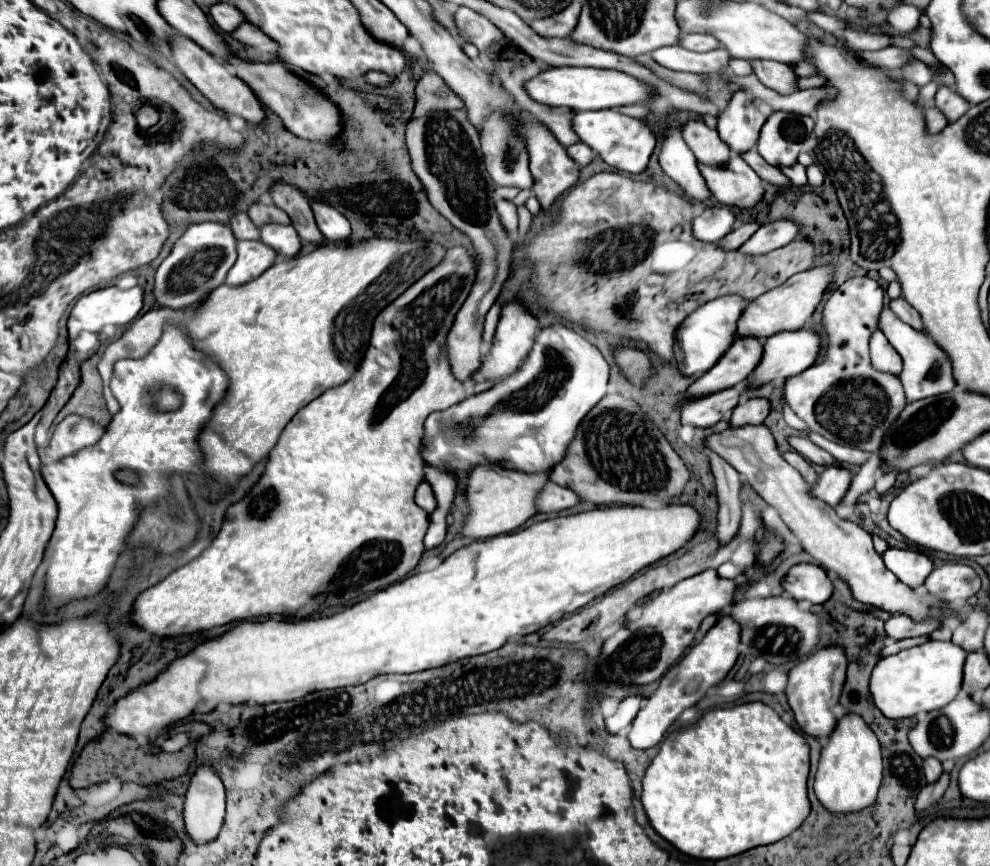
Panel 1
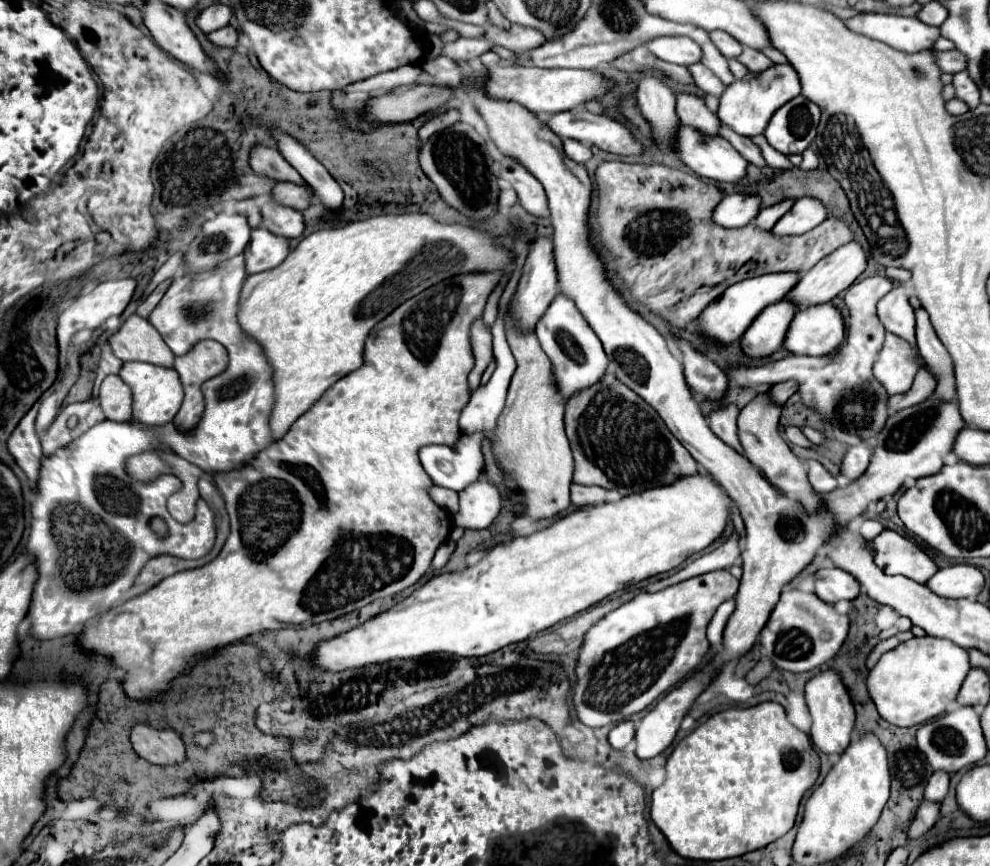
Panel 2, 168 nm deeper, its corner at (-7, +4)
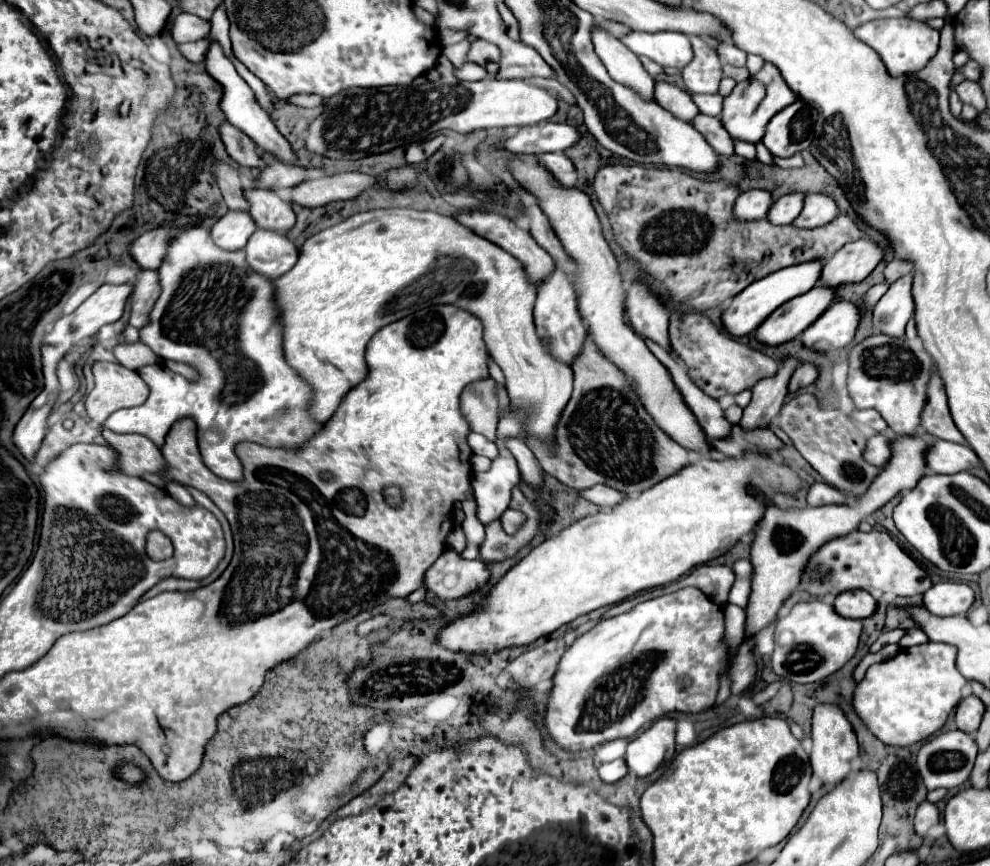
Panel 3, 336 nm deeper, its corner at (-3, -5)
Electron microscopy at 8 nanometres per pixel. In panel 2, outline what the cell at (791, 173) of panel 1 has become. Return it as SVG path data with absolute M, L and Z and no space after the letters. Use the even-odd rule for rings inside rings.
M763 136L753 138L753 142L761 144L761 150L765 152L765 160L767 160L767 164L769 164L771 168L779 168L779 170L791 170L791 168L793 168L793 164L789 162L789 158L787 158L785 154L781 154L781 152L773 150L773 148L767 144L767 140L765 140Z

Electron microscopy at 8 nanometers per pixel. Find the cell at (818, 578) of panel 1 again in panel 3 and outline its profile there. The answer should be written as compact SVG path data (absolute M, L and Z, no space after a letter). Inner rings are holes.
M849 591L841 593L835 599L837 613L849 619L867 619L877 611L877 599L867 591Z

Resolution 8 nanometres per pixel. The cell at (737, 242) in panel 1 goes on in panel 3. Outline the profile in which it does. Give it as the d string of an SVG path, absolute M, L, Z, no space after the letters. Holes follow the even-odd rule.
M789 193L789 195L779 197L767 213L769 221L773 221L775 225L793 223L803 209L803 201L805 201L805 193Z

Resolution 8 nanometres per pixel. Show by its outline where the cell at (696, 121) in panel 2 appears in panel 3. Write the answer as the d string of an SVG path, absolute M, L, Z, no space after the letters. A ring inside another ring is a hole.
M655 81L655 101L667 109L669 113L673 113L675 117L683 119L683 121L691 121L699 109L697 105L691 101L691 95L683 89L679 89L677 85L673 83L667 83L667 81Z

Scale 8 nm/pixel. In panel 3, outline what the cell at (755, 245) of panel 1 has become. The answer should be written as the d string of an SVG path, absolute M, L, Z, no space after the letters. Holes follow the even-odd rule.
M809 193L805 199L805 207L793 225L797 227L817 227L825 225L839 215L839 205L827 193Z

